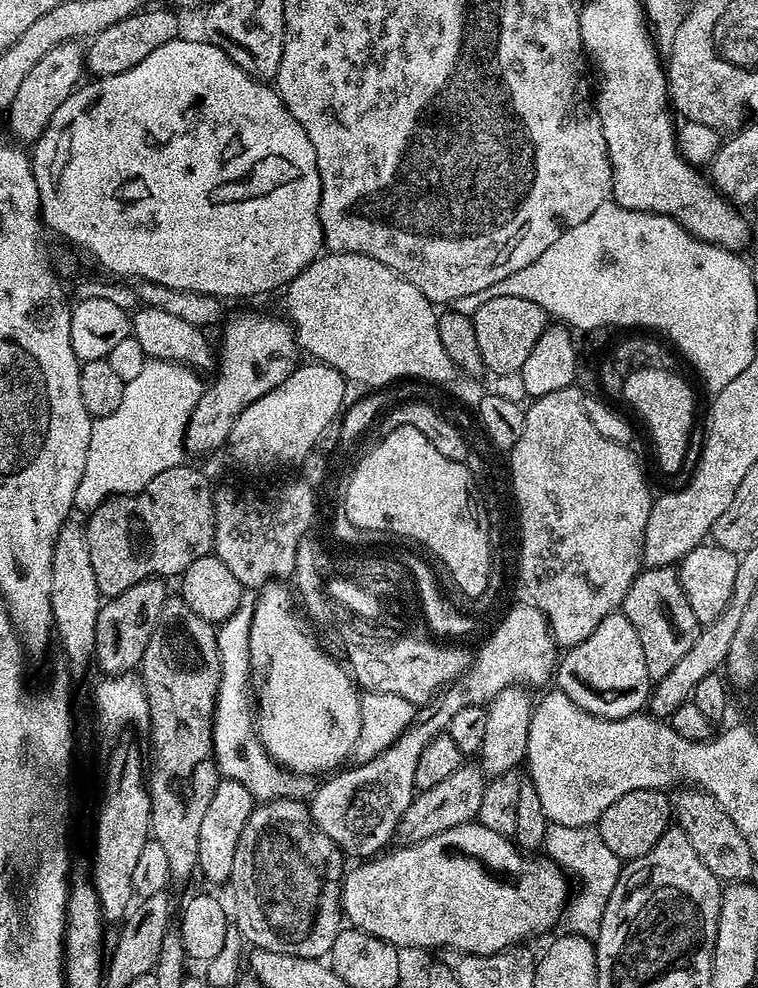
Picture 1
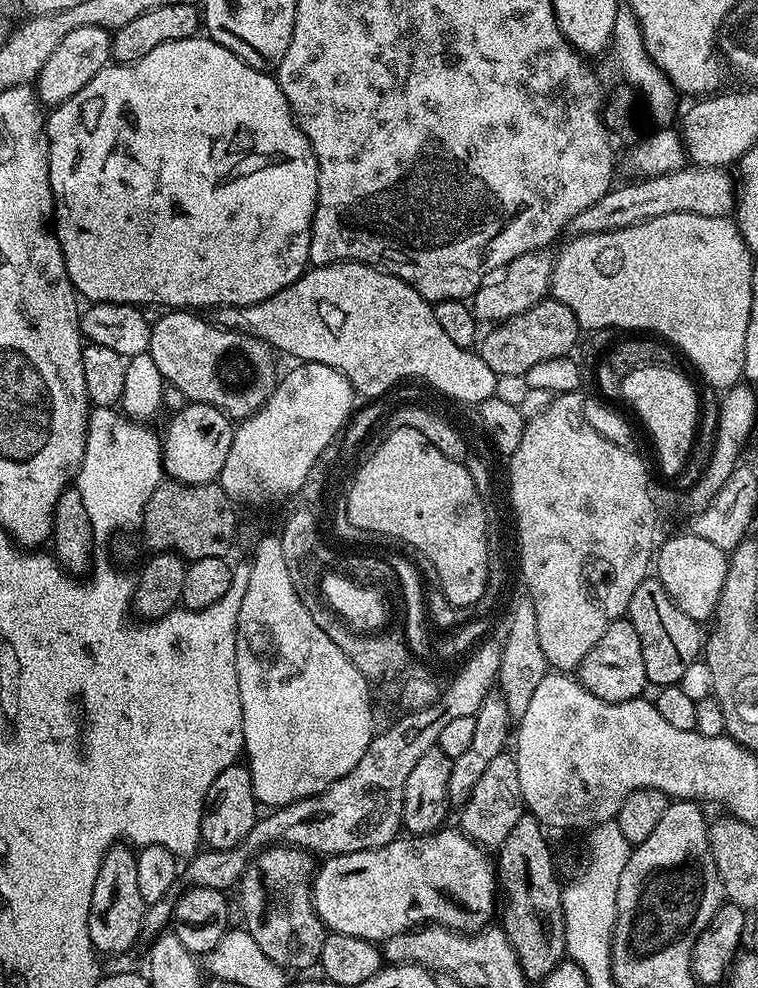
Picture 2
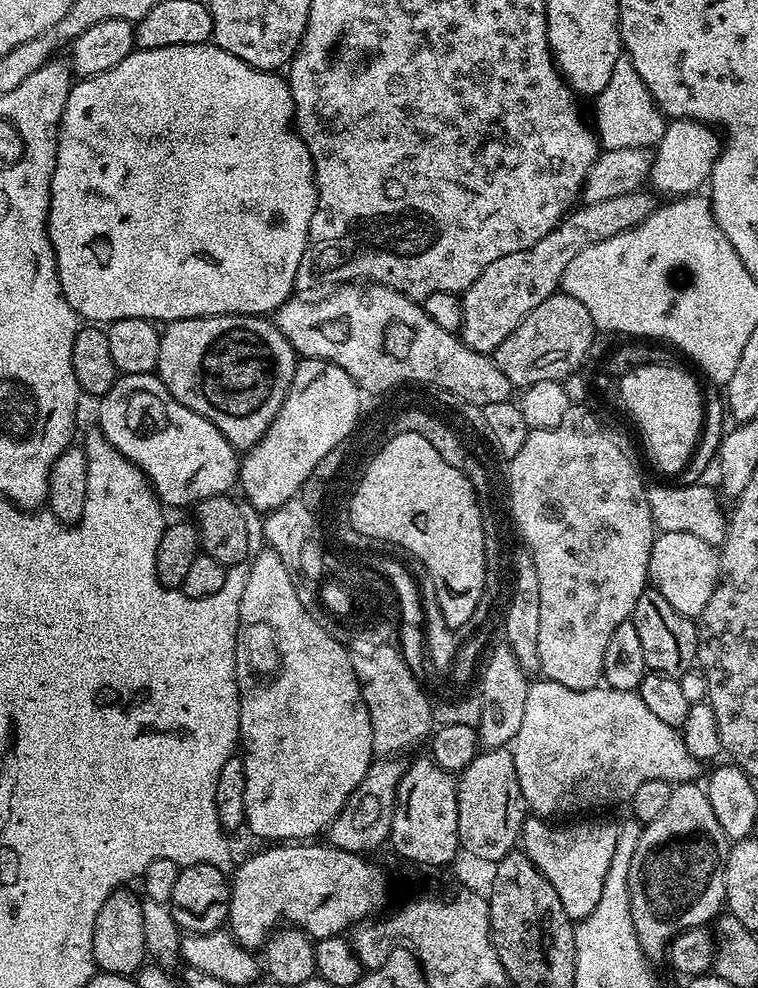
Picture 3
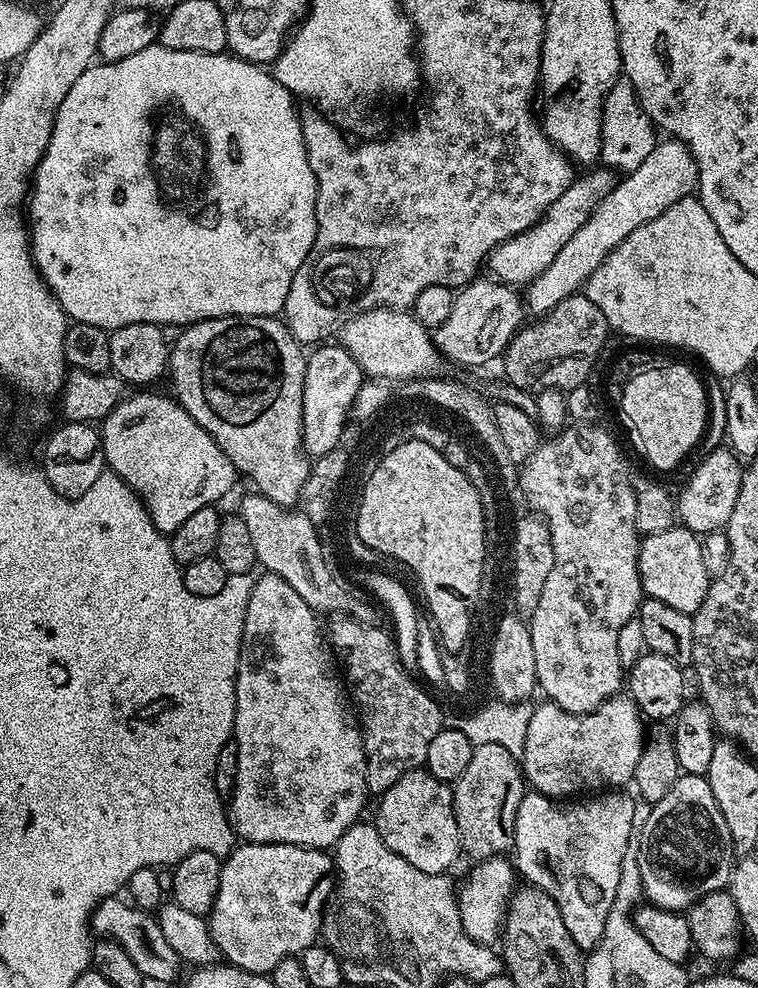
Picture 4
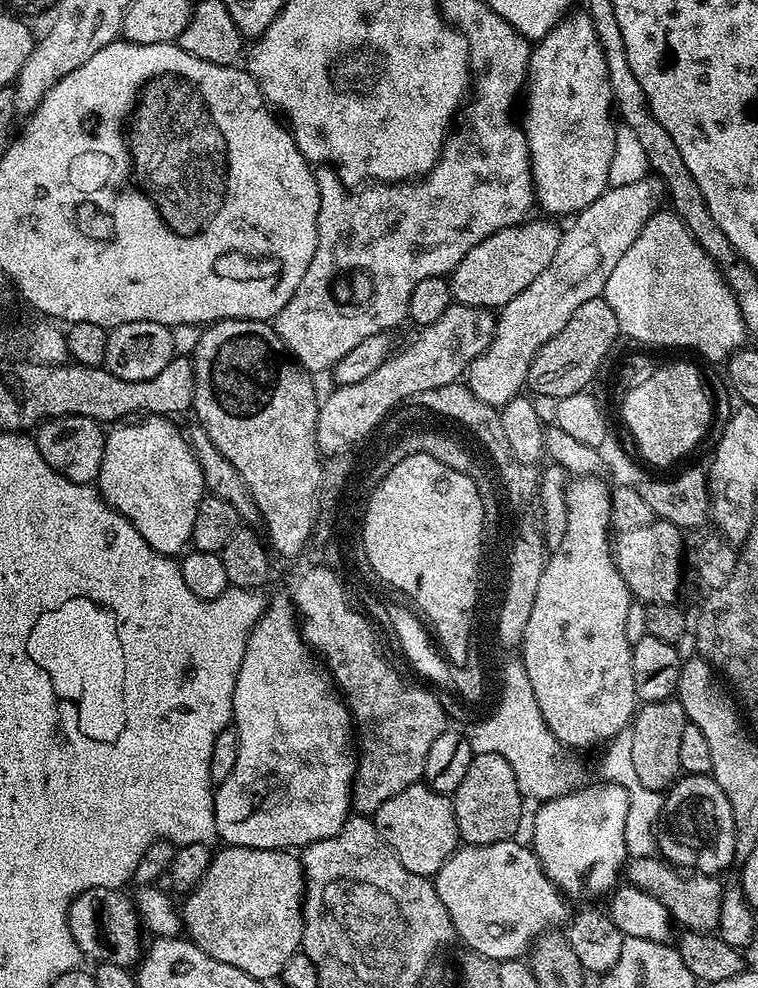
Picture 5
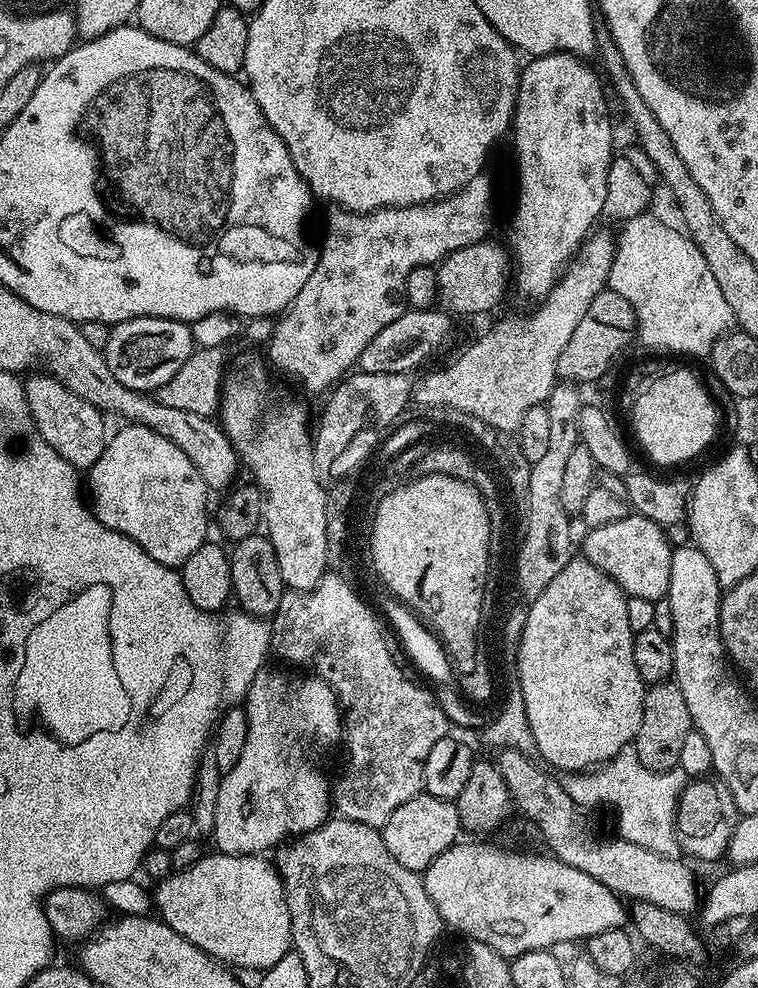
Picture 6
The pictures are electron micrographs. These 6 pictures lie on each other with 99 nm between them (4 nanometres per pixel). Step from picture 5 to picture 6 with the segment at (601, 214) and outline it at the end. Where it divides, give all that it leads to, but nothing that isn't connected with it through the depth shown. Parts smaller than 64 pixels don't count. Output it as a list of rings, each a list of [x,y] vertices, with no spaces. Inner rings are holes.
[[[599,230],[593,231],[568,261],[556,285],[533,307],[537,308],[529,316],[524,316],[521,320],[498,321],[465,352],[458,353],[456,360],[450,361],[445,368],[440,368],[437,372],[428,372],[421,380],[417,379],[414,384],[414,400],[425,404],[424,408],[428,410],[452,408],[454,411],[462,411],[481,419],[482,422],[500,432],[515,433],[522,422],[522,414],[526,414],[530,406],[544,404],[553,388],[556,387],[558,358],[562,356],[562,350],[566,348],[566,342],[570,342],[570,334],[574,334],[578,322],[582,322],[586,310],[590,310],[590,302],[594,302],[597,294],[608,288],[610,266],[613,265],[614,256],[613,235],[599,232]]]

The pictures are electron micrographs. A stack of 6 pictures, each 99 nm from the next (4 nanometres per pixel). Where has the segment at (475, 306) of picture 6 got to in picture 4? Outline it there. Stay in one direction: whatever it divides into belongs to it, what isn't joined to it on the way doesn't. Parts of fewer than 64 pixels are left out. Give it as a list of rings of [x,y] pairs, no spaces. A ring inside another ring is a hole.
[[[596,166],[585,172],[588,173],[585,176],[577,175],[572,185],[556,201],[550,202],[542,218],[534,222],[534,226],[522,230],[522,234],[514,234],[514,238],[502,242],[494,249],[486,261],[486,268],[492,271],[489,272],[491,279],[509,286],[527,286],[554,262],[554,258],[561,253],[562,246],[582,228],[595,207],[614,190],[618,181],[617,173],[607,167]]]

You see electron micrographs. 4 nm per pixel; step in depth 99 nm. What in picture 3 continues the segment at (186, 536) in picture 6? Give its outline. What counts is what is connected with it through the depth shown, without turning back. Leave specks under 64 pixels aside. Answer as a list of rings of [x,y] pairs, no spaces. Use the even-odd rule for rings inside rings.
[[[120,374],[117,375],[114,386],[110,386],[108,393],[99,397],[100,432],[108,439],[107,447],[118,450],[132,464],[137,464],[147,476],[157,500],[169,509],[184,508],[187,504],[195,506],[211,496],[231,493],[231,488],[237,487],[240,475],[237,449],[232,447],[222,434],[222,430],[214,426],[214,422],[182,406],[182,402],[175,400],[163,386],[156,386],[151,392],[152,380],[151,375]]]

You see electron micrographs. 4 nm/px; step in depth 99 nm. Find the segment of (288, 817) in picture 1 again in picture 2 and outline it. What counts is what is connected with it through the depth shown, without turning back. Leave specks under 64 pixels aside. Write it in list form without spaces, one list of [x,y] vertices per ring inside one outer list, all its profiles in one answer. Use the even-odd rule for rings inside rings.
[[[273,846],[256,853],[256,859],[240,875],[238,893],[244,911],[243,927],[266,957],[285,970],[315,969],[320,963],[326,929],[312,901],[312,878],[318,867],[312,859],[313,853],[303,848]]]

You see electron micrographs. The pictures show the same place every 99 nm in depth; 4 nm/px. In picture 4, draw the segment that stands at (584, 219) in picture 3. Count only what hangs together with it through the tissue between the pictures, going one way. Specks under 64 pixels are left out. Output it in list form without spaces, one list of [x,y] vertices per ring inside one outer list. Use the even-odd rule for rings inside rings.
[[[477,278],[464,285],[463,288],[456,292],[454,306],[442,322],[440,328],[435,329],[434,341],[436,348],[445,361],[453,360],[456,364],[461,364],[464,368],[480,368],[483,364],[488,364],[491,360],[499,361],[504,355],[505,348],[508,347],[512,337],[520,331],[522,319],[526,314],[526,304],[515,287],[507,284],[501,284],[500,281],[491,278]]]

